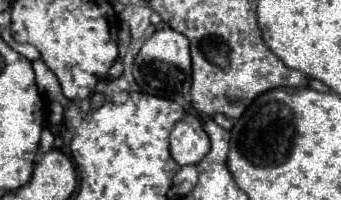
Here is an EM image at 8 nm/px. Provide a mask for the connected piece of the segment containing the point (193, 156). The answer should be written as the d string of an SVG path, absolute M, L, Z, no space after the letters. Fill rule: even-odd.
M186 114L174 124L170 134L170 152L178 166L198 164L208 154L208 148L208 136L192 114Z

